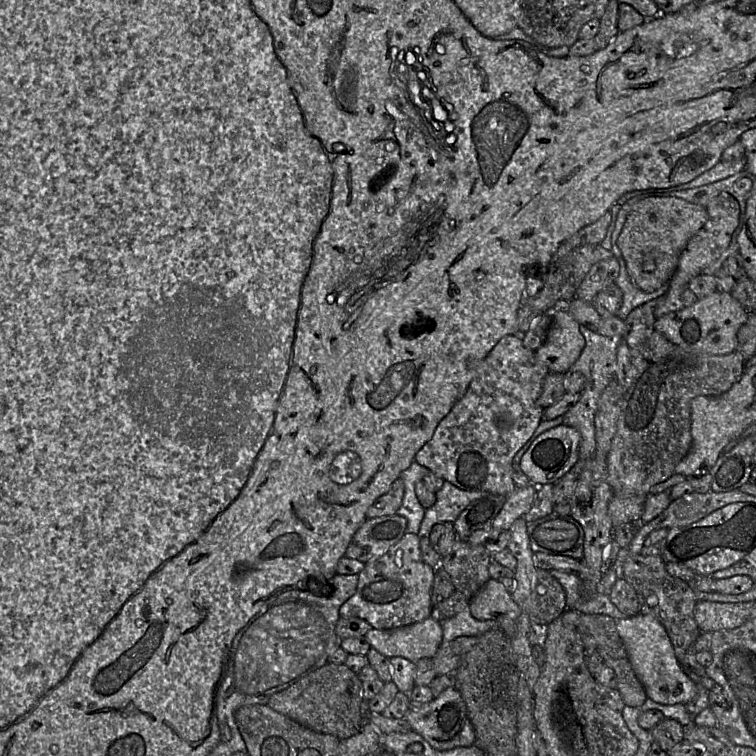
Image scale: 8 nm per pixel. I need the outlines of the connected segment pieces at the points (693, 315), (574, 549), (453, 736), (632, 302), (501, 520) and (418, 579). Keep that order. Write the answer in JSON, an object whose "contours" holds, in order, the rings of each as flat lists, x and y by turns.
{"contours":[[[716,290,688,307,657,318,654,330,688,352,726,355,736,351,737,332,747,318,748,311,732,297,731,292]],[[552,511,527,523,530,547,533,553,566,556,580,560,584,555,584,531,571,516]],[[456,687,448,688,439,696,419,707,411,707,404,718,411,729,437,750,469,747,476,743,475,730,468,718,466,704]],[[614,230,611,235,611,252,613,256,617,258,620,267,619,275,616,278,615,283,623,292,623,301,617,316,624,320,634,308,649,300,657,299,663,296,667,292,668,284,653,292,644,292,636,287,629,278,621,250,617,244,614,244,615,234,613,233]],[[530,484,515,490,507,497,503,507,495,517,492,527,507,531,511,525,530,510,537,493,537,486]],[[406,532,385,554,365,563,356,592,341,606,340,617,362,618,375,629,398,628,430,617,435,569,422,559,418,535]]]}

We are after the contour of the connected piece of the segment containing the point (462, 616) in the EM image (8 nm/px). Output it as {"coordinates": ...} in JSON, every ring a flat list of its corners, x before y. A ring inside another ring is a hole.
{"coordinates":[[469,605,457,615,441,621,443,642,450,642,458,637,477,637,481,634,499,628,496,621,478,620,471,614]]}

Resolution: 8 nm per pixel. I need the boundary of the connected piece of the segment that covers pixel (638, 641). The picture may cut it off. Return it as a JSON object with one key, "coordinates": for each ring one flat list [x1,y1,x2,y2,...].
{"coordinates":[[639,613,617,620,617,631,649,699,664,705,687,705,695,698,698,686,685,673,666,629,654,616]]}

